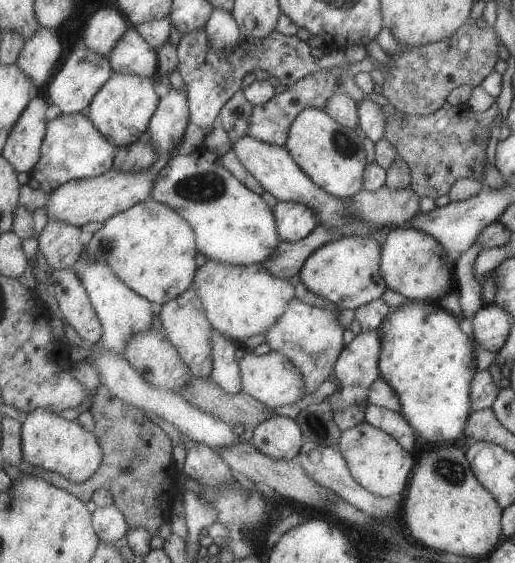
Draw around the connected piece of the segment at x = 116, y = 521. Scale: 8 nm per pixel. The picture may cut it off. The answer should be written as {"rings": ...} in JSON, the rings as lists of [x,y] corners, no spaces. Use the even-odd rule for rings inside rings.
{"rings":[[[114,505],[98,506],[92,515],[99,540],[115,545],[123,542],[128,526],[123,514]]]}

